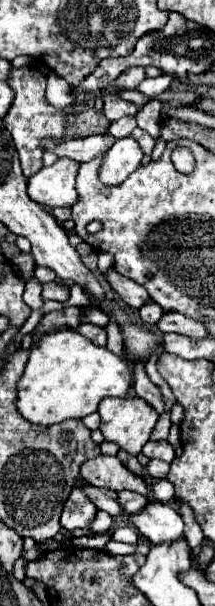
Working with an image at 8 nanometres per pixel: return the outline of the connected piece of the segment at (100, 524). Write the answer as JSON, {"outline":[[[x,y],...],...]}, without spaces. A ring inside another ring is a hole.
{"outline":[[[99,510],[99,512],[95,514],[93,522],[89,524],[89,528],[85,528],[85,530],[75,530],[75,532],[71,532],[71,534],[73,534],[73,536],[83,536],[83,534],[91,534],[91,532],[107,532],[107,530],[111,528],[111,524],[113,524],[111,516],[109,516],[107,512],[103,512],[103,510]]]}

